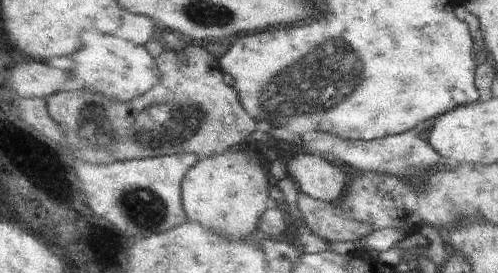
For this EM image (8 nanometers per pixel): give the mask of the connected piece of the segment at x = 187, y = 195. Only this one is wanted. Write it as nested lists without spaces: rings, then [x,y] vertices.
[[[231,150],[218,156],[199,160],[189,169],[183,181],[183,206],[191,221],[229,241],[247,239],[260,223],[267,209],[267,177],[261,173],[261,161],[251,151],[233,153]]]

